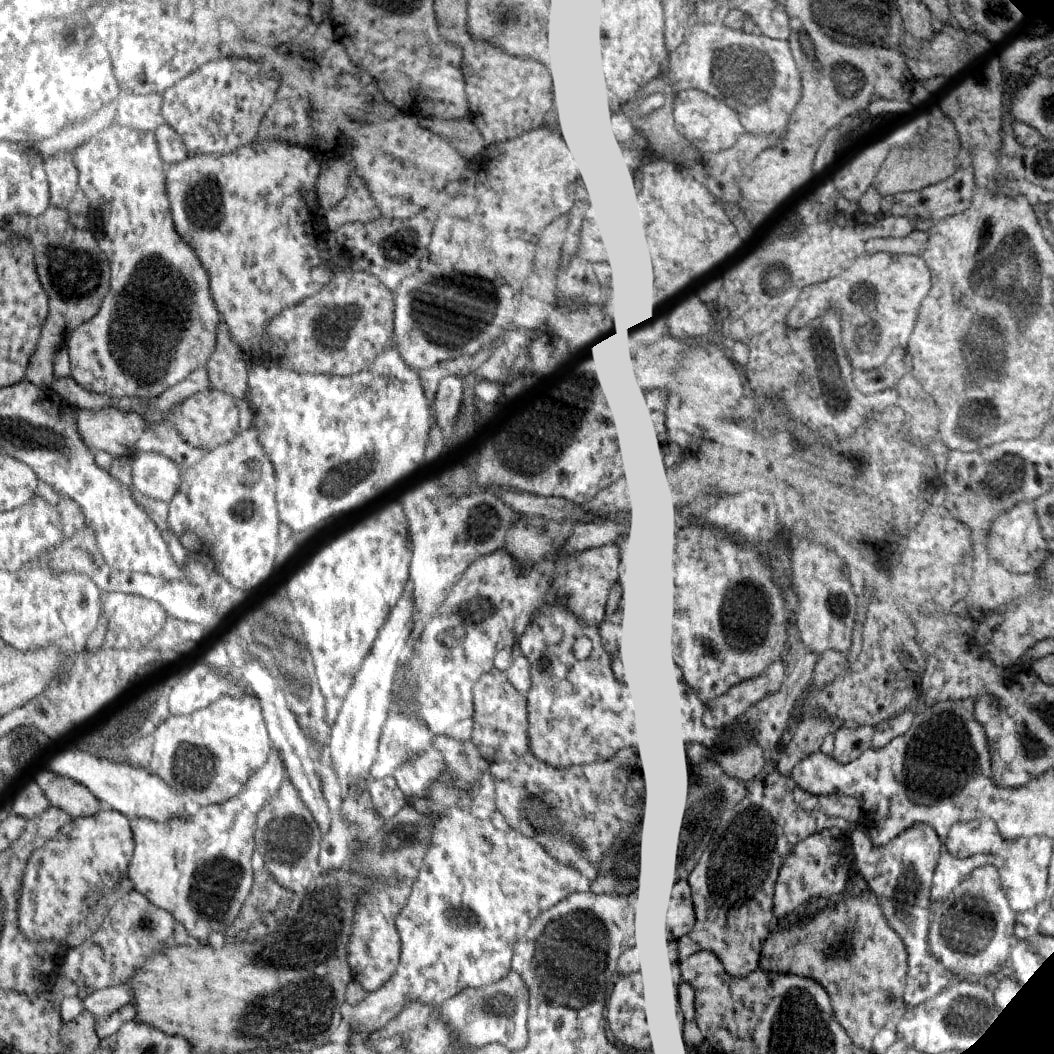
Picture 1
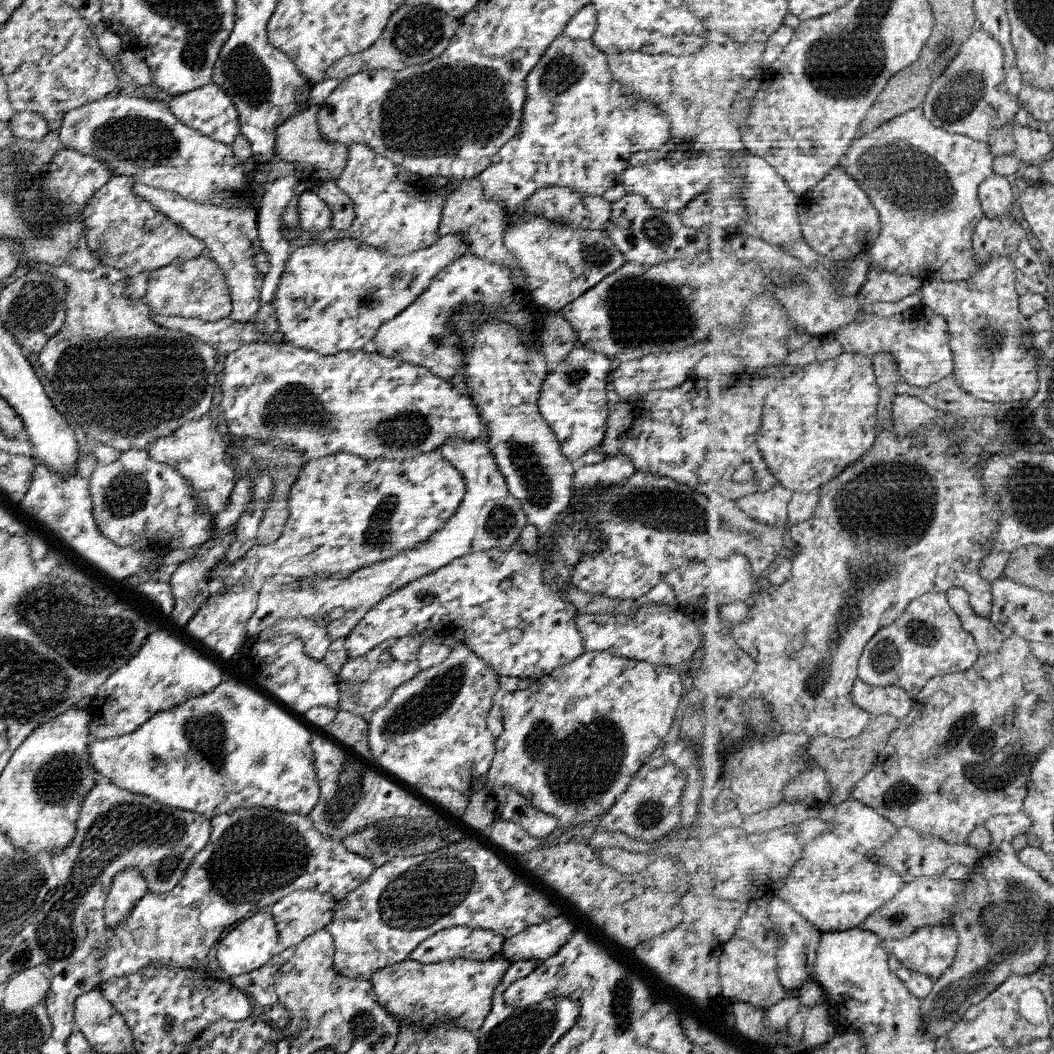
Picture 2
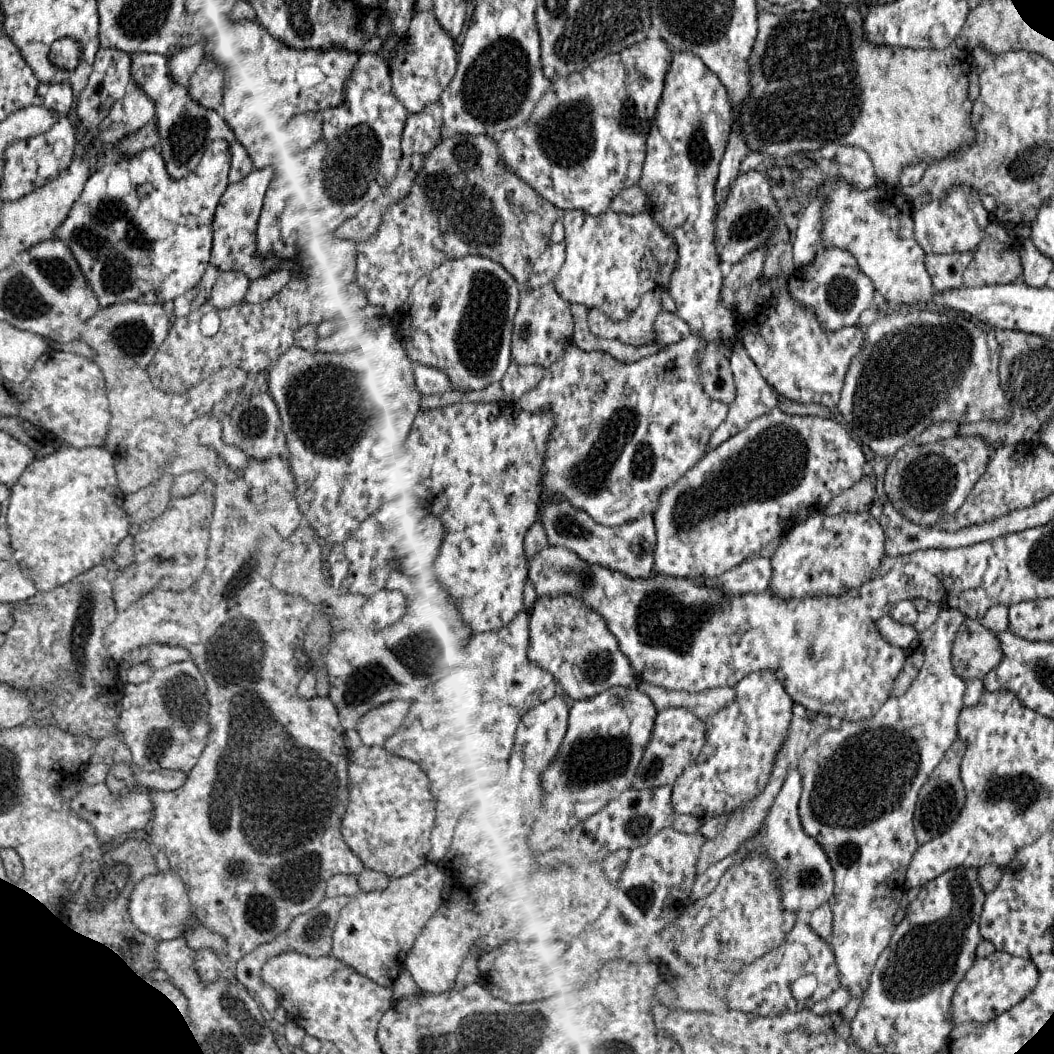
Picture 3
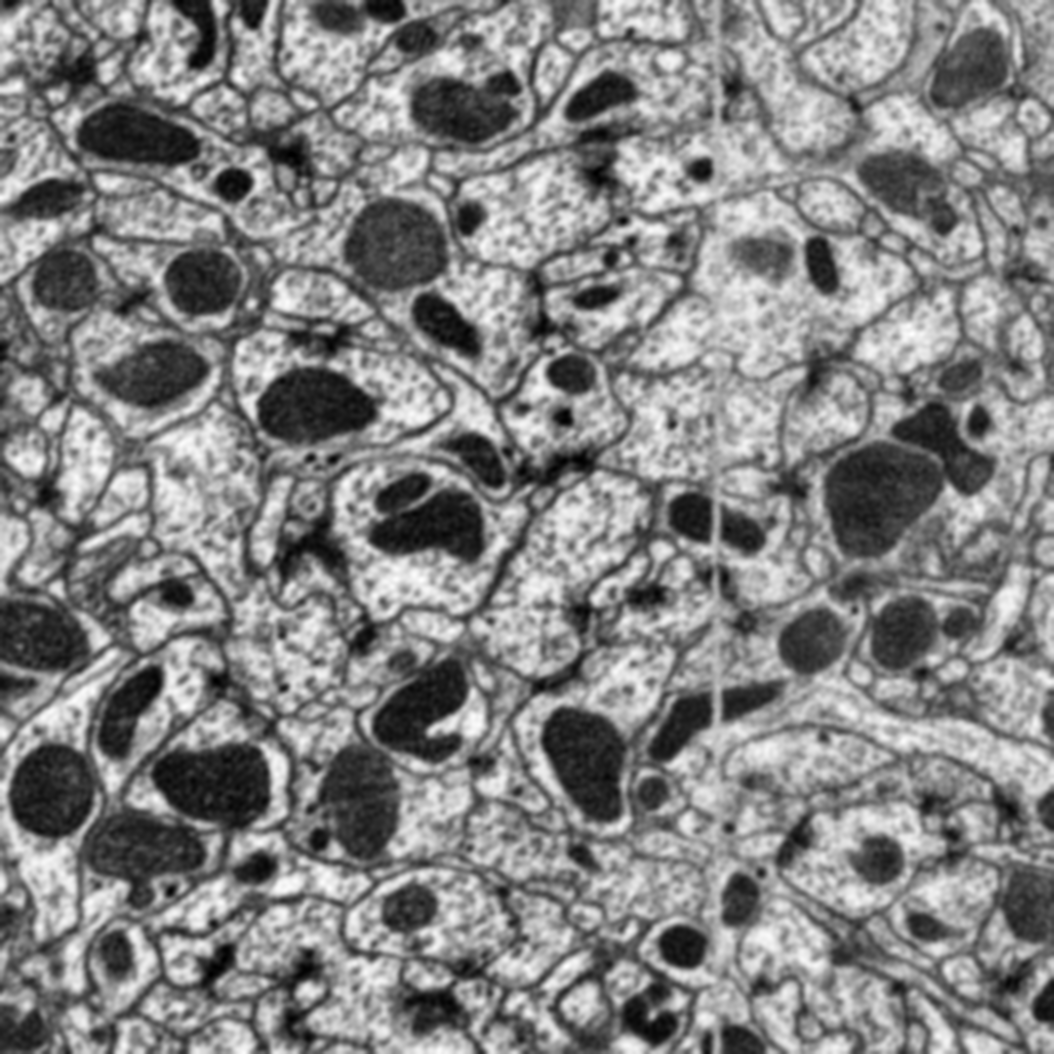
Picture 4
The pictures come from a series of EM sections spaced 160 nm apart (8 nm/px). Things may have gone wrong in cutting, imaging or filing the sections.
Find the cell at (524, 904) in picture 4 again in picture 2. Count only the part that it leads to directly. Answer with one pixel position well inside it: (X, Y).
(540, 943)

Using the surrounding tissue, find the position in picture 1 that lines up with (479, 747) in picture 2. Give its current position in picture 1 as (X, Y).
(623, 695)

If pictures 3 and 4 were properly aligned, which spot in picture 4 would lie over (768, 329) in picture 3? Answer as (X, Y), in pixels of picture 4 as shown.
(219, 502)

